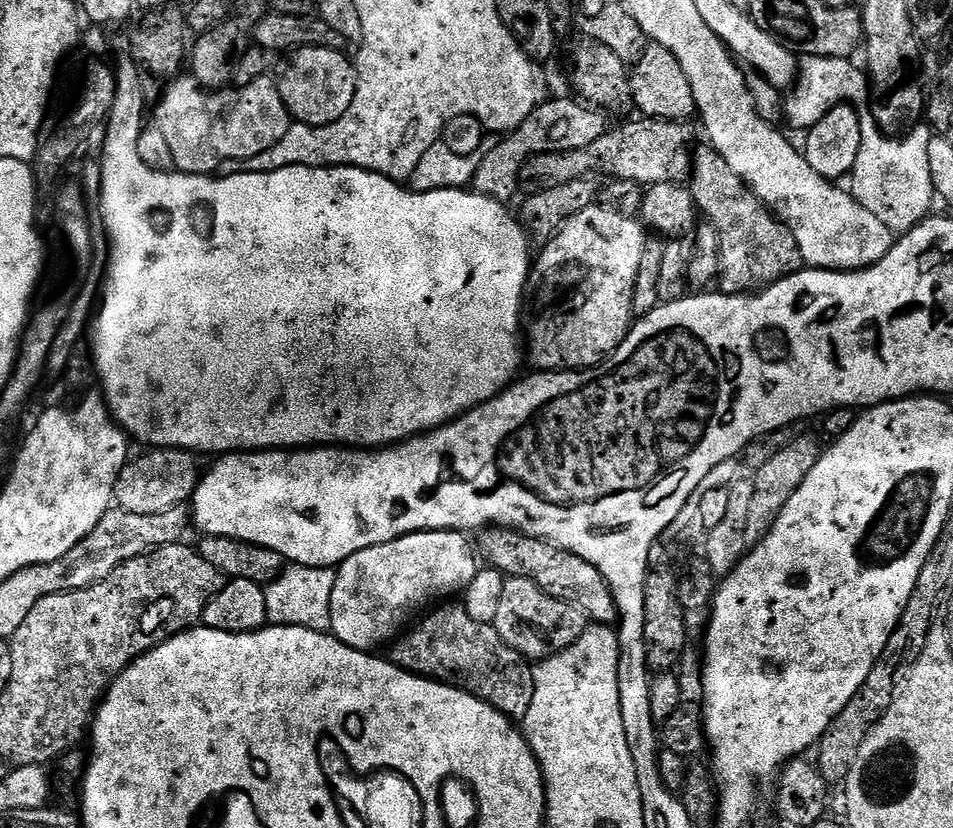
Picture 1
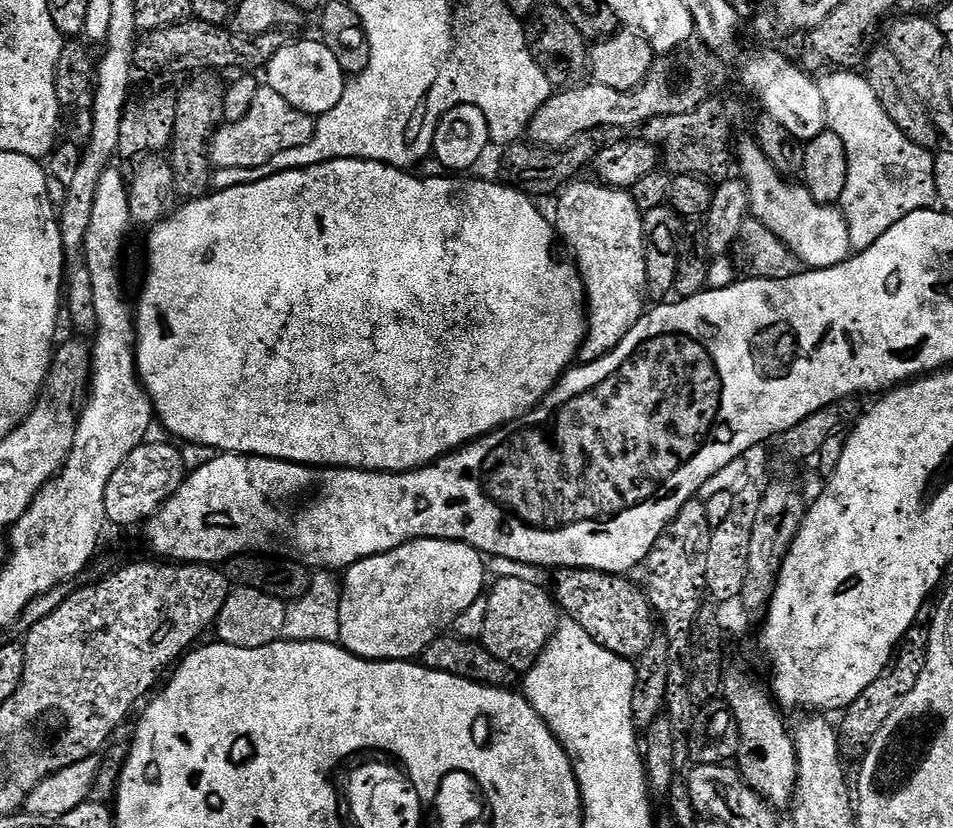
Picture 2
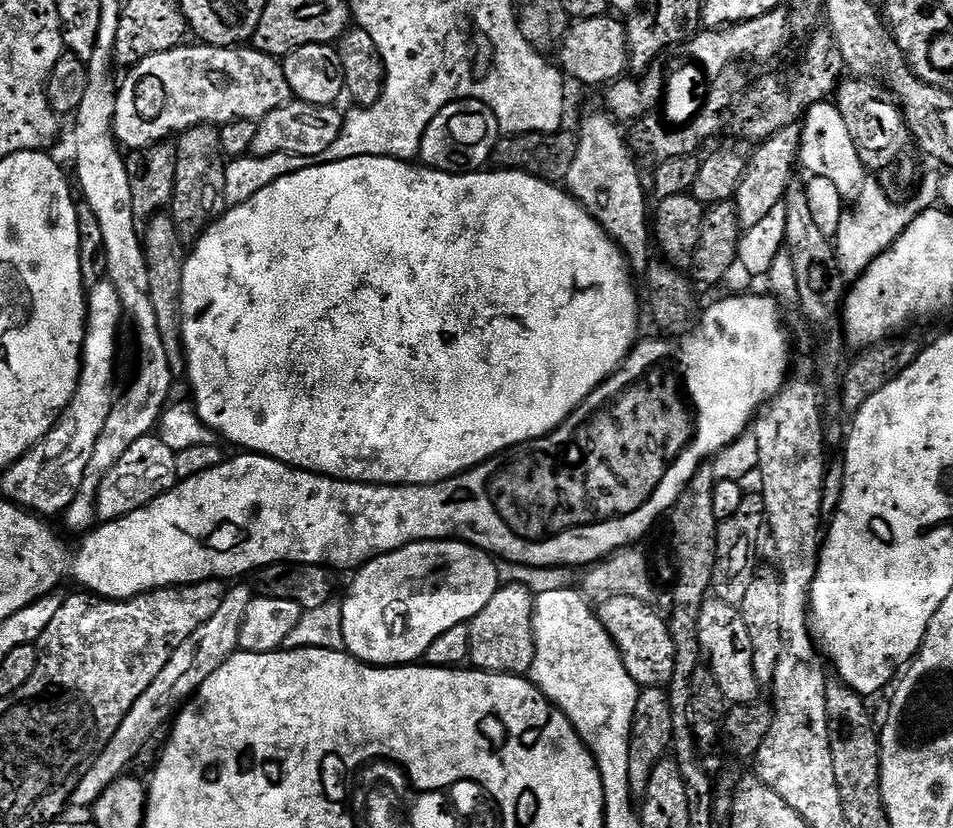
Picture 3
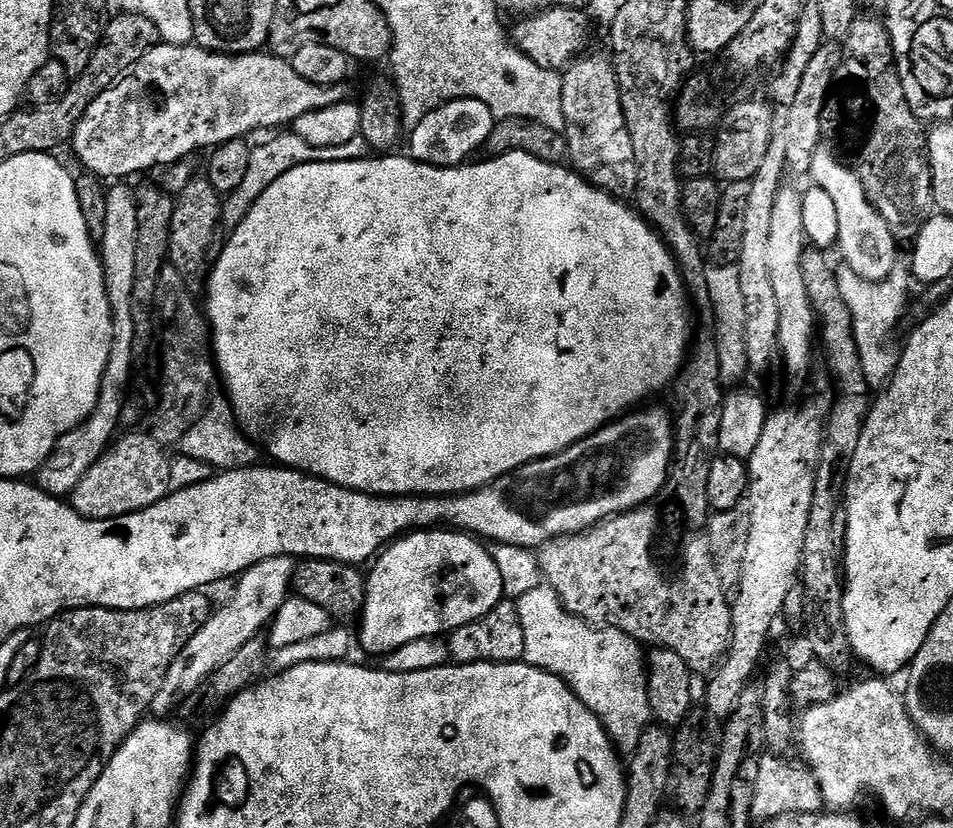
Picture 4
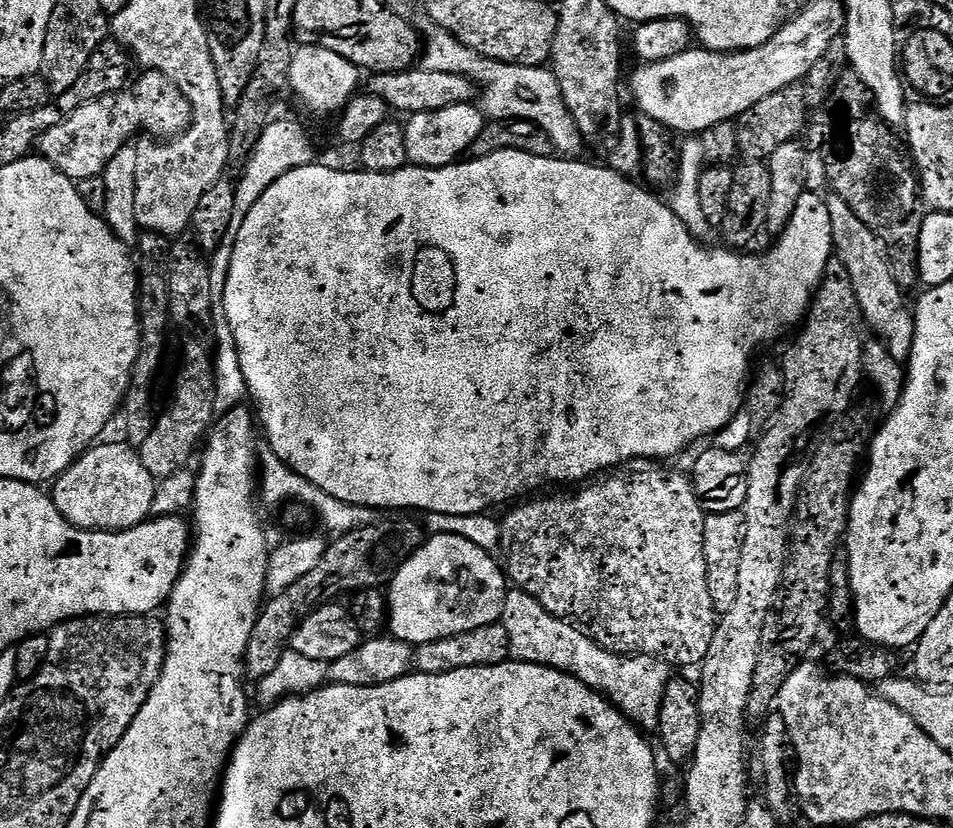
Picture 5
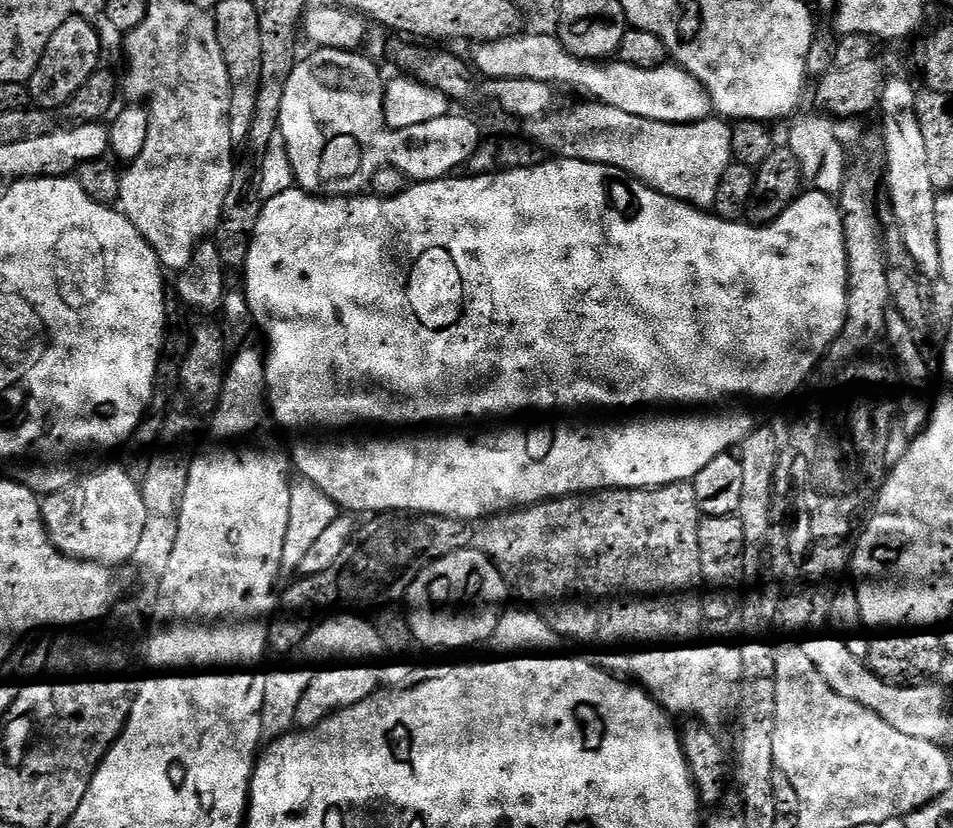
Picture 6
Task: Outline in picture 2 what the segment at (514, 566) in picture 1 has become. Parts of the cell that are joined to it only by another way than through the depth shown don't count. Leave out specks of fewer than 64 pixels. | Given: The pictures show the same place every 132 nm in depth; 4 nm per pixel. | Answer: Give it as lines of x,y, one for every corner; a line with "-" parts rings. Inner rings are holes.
562,568
555,573
554,599
567,619
578,622
598,646
606,646
625,660
635,661
654,635
654,613
648,595
639,583
631,584
624,574
596,572
592,568

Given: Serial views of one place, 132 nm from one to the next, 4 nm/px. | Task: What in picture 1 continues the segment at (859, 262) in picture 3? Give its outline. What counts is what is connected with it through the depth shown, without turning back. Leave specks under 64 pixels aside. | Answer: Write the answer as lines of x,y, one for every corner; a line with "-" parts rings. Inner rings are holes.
829,56
803,57
798,64
798,87
791,93
792,97
787,97
784,105
787,123
807,130
813,128
817,120
826,118
826,114
830,114
830,110
834,110
840,104
869,99
869,77
863,67
855,68
852,63
853,61
848,58
839,60
-
917,126
899,138
885,138
880,134
875,135
867,137
866,160
868,156
868,165
865,166
864,172
856,170
851,173
850,191
863,208
870,210
870,214
874,214
874,218
878,218
878,222
882,222
882,226
889,228
893,234
903,234
909,232
916,224
929,219
930,213
933,211
933,209
931,210
932,200
937,199
936,187
930,174
930,142
934,132
931,127

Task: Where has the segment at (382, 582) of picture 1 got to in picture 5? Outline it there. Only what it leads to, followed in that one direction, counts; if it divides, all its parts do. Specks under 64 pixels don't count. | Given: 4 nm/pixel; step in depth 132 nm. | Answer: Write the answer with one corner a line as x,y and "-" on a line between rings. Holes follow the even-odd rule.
429,535
420,549
404,561
396,577
387,585
388,619
391,635
413,646
433,644
442,638
466,634
482,626
497,623
504,615
504,603
510,591
505,569
496,565
493,553
480,549
466,538
452,535

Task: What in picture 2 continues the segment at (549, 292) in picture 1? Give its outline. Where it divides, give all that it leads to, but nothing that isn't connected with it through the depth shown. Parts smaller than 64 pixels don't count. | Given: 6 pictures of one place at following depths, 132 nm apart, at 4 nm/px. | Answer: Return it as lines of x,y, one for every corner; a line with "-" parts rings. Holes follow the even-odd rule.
580,178
567,185
567,187
565,187
558,196
560,201
556,204
556,220
554,216
554,228
558,233
559,239
561,236
561,238
568,243
569,250
576,252
574,267
576,271
580,273
580,277
584,283
584,295
586,297
586,331
584,334
584,343
580,345
578,353
579,359
584,362
602,358
610,350
617,348
622,342
622,338
626,338
626,334
630,334
630,330
638,321
640,321
641,316
643,316
646,311
644,296
646,300
646,293
648,292
648,255
646,254
646,246
644,245
646,237
642,230
642,222
644,221
644,218
638,210
638,206
634,202
631,191
622,188
608,188
605,184
599,182
591,183
592,184
587,184
587,182
584,181
584,178

